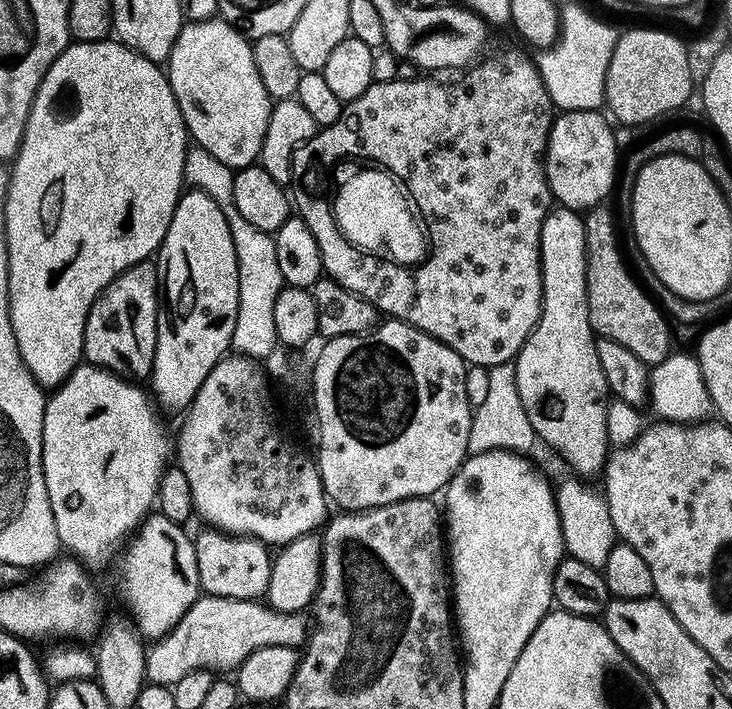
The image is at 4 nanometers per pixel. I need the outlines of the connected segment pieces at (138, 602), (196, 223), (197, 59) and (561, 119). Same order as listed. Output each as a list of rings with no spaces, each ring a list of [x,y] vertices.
[[[150,514],[127,541],[119,557],[127,615],[136,631],[148,642],[163,639],[202,595],[196,546],[193,537],[187,536],[183,530],[179,523],[170,518]]]
[[[190,188],[181,195],[174,218],[157,249],[156,265],[161,305],[156,319],[154,362],[148,380],[155,403],[162,410],[182,412],[191,407],[210,370],[231,349],[238,316],[238,264],[229,222],[221,207],[204,191]]]
[[[213,18],[211,20],[194,20],[185,23],[181,28],[178,38],[172,47],[172,53],[168,55],[166,61],[166,71],[168,81],[176,95],[178,106],[182,110],[182,118],[184,125],[188,128],[189,137],[199,147],[206,149],[210,154],[214,154],[214,158],[218,158],[218,162],[222,162],[227,168],[239,170],[247,168],[249,165],[255,165],[260,159],[260,151],[262,150],[262,138],[266,138],[266,126],[268,119],[272,113],[273,99],[266,94],[266,86],[262,86],[262,78],[258,78],[258,66],[254,66],[254,54],[252,53],[252,44],[249,37],[245,36],[239,28],[233,28],[227,20],[223,18]]]
[[[600,110],[561,111],[553,119],[548,150],[544,154],[544,171],[548,173],[548,188],[557,205],[573,210],[592,210],[607,201],[608,191],[616,180],[618,149],[613,129],[609,117]]]

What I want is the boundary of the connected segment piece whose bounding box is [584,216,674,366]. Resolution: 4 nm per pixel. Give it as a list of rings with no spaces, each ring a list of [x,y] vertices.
[[[584,216],[584,229],[586,230],[586,294],[588,295],[588,313],[590,314],[590,326],[597,337],[610,339],[611,342],[618,342],[626,346],[635,357],[649,366],[661,364],[664,359],[673,351],[672,332],[668,329],[670,320],[662,311],[659,303],[651,295],[648,296],[636,285],[634,277],[628,273],[624,265],[624,256],[620,253],[620,240],[616,237],[618,232],[617,221],[610,224],[600,224],[600,220],[589,220]]]

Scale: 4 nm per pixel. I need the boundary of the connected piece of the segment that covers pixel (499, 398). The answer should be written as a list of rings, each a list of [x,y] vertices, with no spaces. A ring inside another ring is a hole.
[[[508,361],[496,364],[488,372],[489,392],[481,406],[473,411],[470,438],[467,439],[469,453],[471,455],[492,451],[529,453],[538,437],[518,396],[515,363]]]

